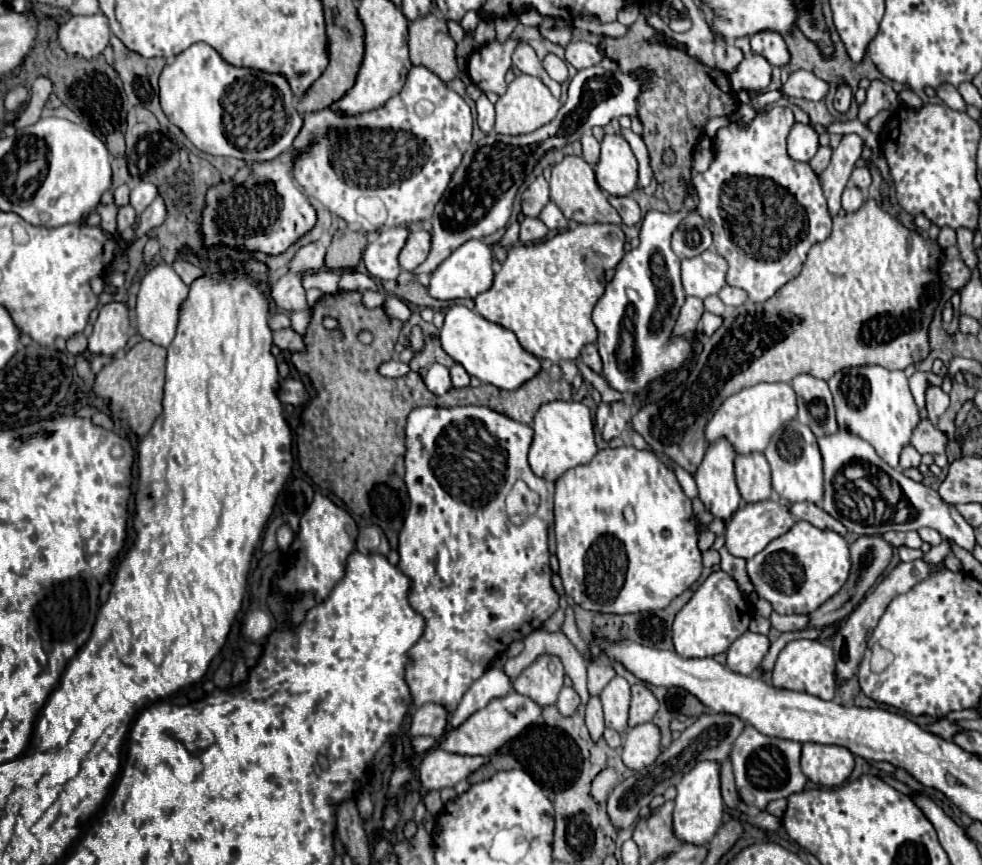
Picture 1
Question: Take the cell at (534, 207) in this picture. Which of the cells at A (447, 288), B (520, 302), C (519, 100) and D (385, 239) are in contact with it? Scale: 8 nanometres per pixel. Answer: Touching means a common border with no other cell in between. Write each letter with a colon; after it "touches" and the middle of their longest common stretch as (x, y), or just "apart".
A: apart
B: apart
C: apart
D: apart

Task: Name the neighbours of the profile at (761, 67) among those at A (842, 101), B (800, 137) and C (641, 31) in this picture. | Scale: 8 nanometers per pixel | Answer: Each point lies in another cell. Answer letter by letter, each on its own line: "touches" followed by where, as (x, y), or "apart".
A: apart
B: apart
C: touches (730, 83)

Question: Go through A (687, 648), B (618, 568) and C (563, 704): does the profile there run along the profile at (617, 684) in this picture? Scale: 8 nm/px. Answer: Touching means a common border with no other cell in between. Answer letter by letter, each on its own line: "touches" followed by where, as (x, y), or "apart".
A: apart
B: apart
C: apart

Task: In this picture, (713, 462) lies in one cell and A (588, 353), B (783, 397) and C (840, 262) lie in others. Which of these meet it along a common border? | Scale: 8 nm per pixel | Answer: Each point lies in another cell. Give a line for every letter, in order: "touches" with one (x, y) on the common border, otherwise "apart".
A: apart
B: touches (726, 440)
C: touches (702, 460)

